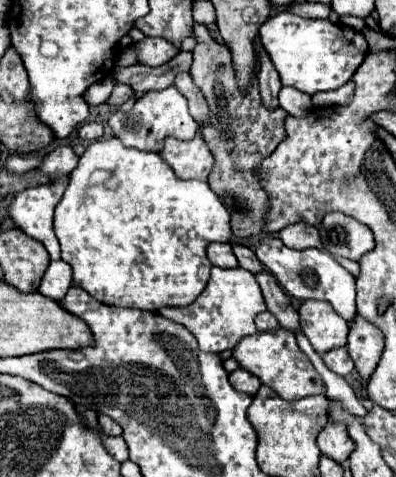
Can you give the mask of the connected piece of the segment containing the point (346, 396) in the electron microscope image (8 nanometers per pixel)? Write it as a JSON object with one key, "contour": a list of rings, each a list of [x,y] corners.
{"contour":[[[297,331],[295,335],[297,335],[299,347],[305,351],[305,355],[311,359],[311,363],[313,363],[315,369],[319,371],[321,379],[325,381],[325,389],[327,389],[327,391],[325,391],[325,397],[327,397],[329,401],[337,401],[345,411],[349,411],[349,413],[353,413],[353,415],[357,415],[357,417],[363,417],[363,415],[367,413],[367,409],[361,407],[361,403],[357,401],[355,393],[353,393],[353,389],[347,385],[347,381],[345,381],[343,377],[335,375],[333,371],[329,371],[329,369],[325,367],[323,359],[321,359],[321,355],[315,353],[313,347],[307,347],[309,343],[307,343],[307,337],[303,335],[303,331]]]}

